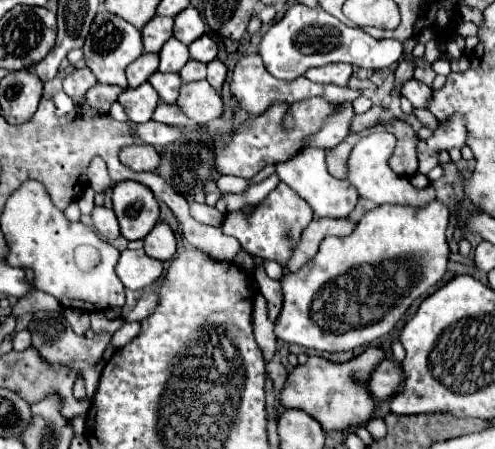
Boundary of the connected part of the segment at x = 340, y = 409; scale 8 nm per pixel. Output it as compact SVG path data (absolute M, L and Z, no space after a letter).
M367 347L361 355L345 363L333 363L325 357L311 355L305 365L297 365L289 373L279 393L279 403L285 409L305 411L307 415L311 415L321 423L325 433L345 431L365 425L373 417L379 405L377 399L371 399L371 391L367 391L367 379L383 359L385 359L385 351L381 347Z

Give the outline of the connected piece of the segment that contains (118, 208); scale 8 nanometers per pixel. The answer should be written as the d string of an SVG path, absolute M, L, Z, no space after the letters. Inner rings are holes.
M123 181L113 187L113 211L127 241L145 239L159 221L159 203L151 189L139 181Z

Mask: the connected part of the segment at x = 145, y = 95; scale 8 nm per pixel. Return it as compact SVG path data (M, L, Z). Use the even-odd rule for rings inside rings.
M143 83L143 85L135 87L135 89L131 89L131 87L125 89L119 95L117 101L123 105L129 121L133 121L133 123L145 123L145 121L151 119L155 107L157 107L159 95L151 87L151 83Z

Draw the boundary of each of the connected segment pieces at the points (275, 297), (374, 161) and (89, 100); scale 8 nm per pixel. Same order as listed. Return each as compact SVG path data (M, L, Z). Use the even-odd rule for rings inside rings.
M257 261L257 263L259 263L259 267L257 267L257 271L255 271L253 277L255 277L257 285L259 285L261 295L267 299L267 315L269 315L269 321L275 323L275 319L277 319L277 315L279 315L279 311L281 311L281 303L283 303L281 285L279 285L279 281L267 277L267 273L265 273L265 269L263 269L263 265L261 265L261 261Z
M371 133L369 137L363 137L355 151L351 153L347 161L347 181L359 191L359 197L369 199L377 205L407 205L413 209L423 209L427 203L435 201L435 189L431 185L417 189L409 183L409 179L395 175L389 167L389 159L395 149L395 135L391 133Z
M95 85L91 87L91 91L87 91L85 95L85 103L97 111L103 111L107 113L109 111L109 105L117 99L117 95L121 93L123 89L121 87L115 87L115 85Z

